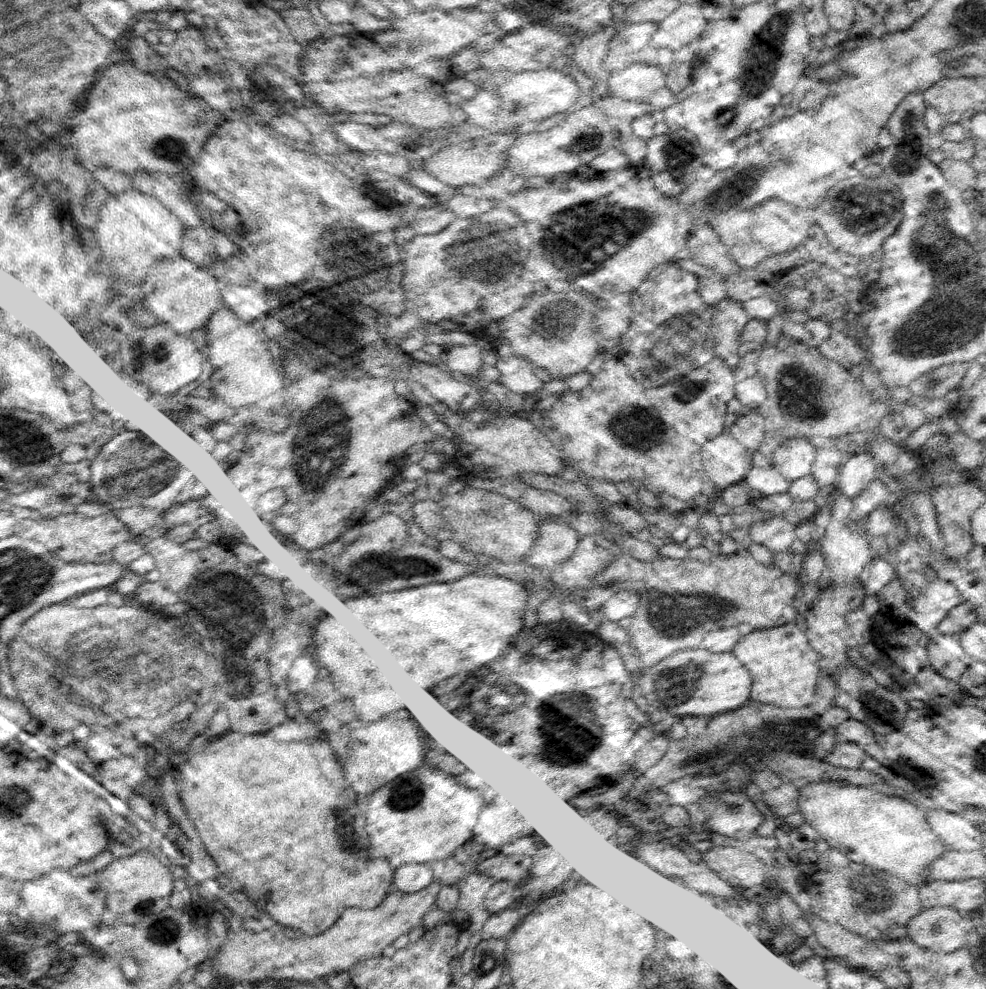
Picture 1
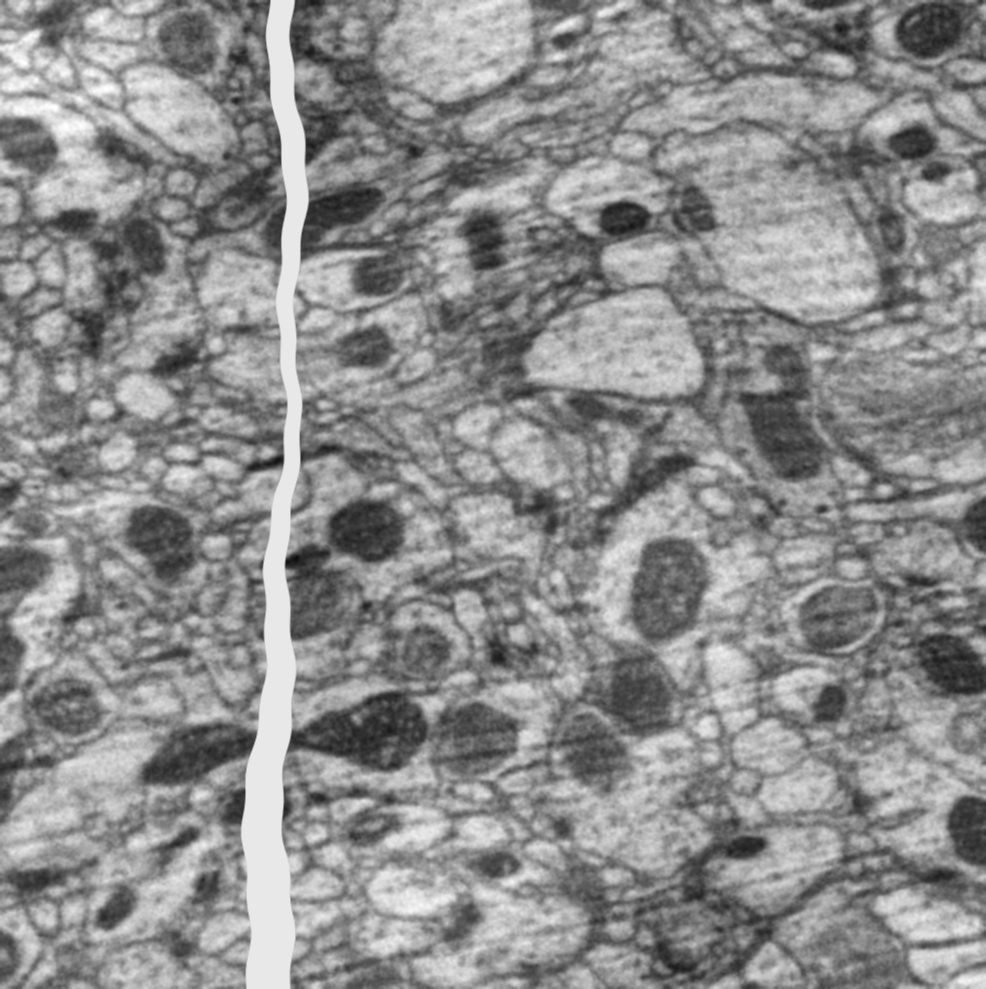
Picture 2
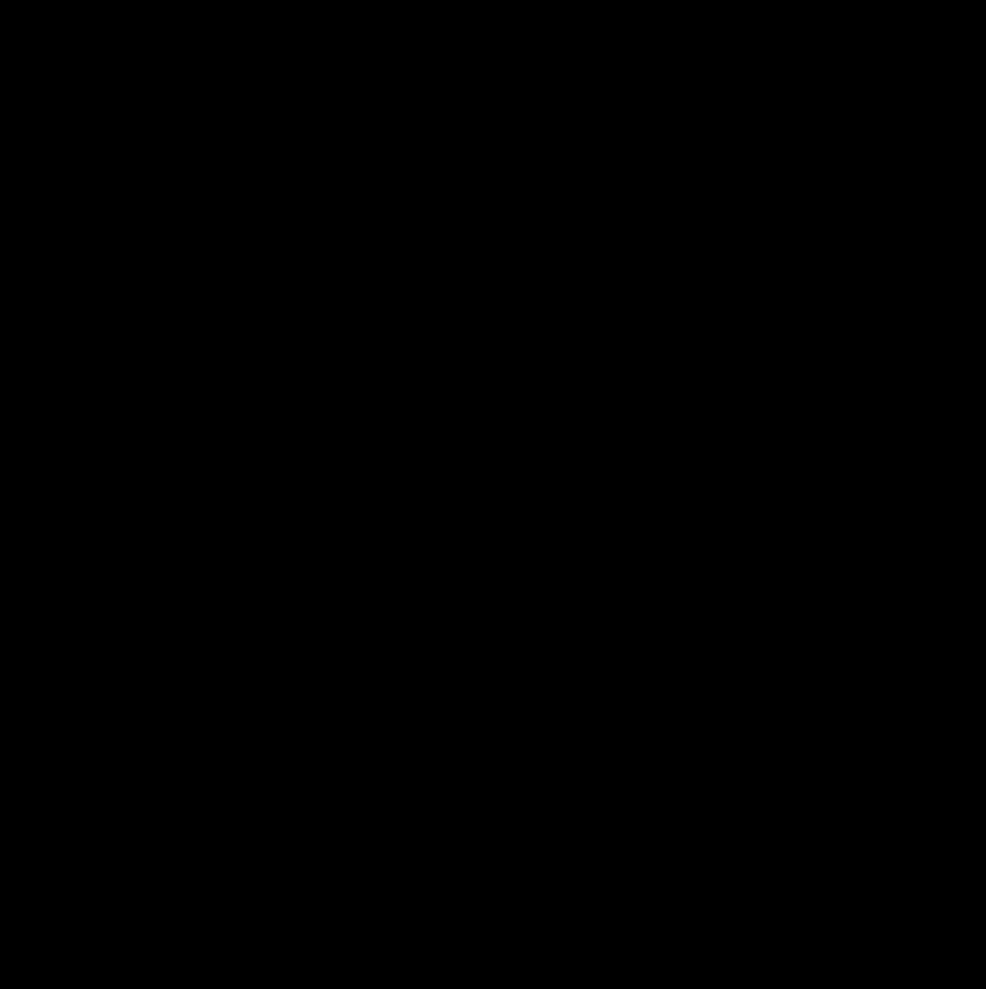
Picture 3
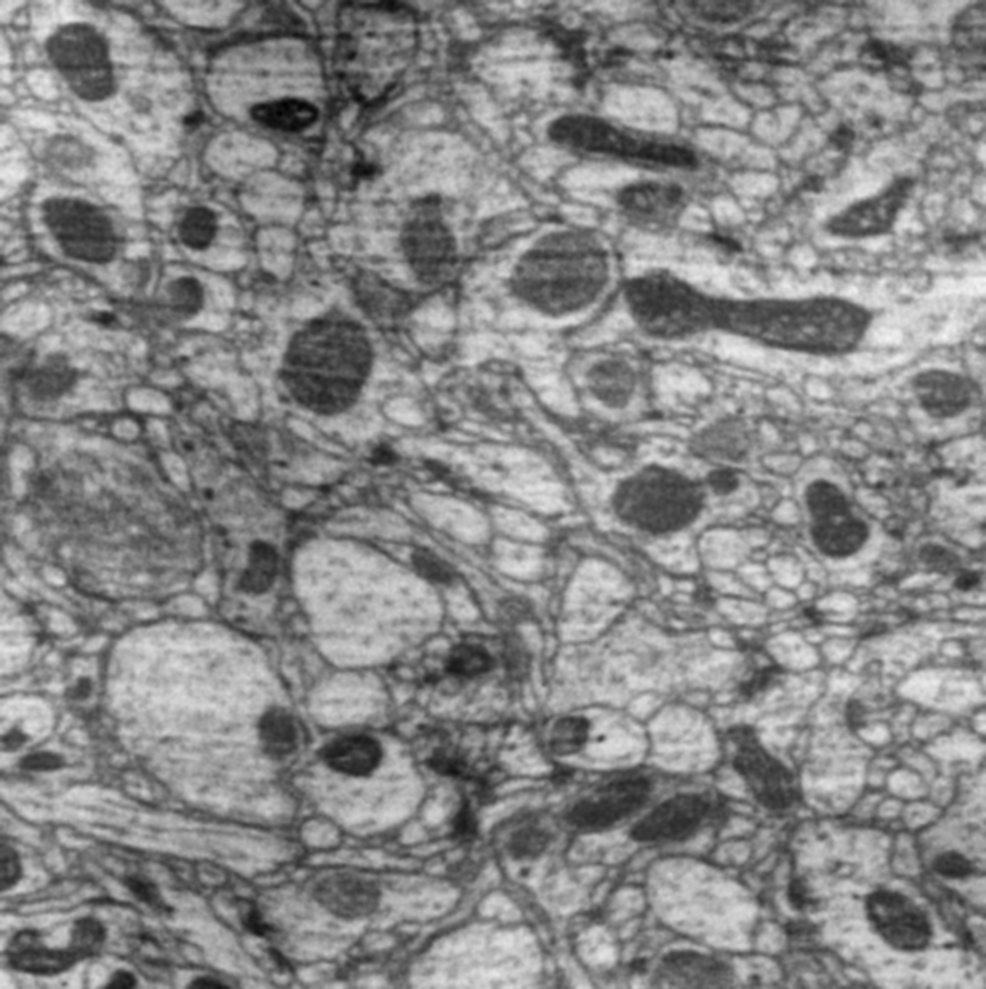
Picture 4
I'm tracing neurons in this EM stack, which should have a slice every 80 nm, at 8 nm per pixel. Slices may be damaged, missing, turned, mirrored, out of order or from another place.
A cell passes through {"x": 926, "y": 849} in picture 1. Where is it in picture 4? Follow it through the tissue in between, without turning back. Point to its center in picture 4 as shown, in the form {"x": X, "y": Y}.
{"x": 693, "y": 898}

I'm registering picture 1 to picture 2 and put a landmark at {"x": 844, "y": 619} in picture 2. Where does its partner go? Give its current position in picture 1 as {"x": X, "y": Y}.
{"x": 135, "y": 463}

